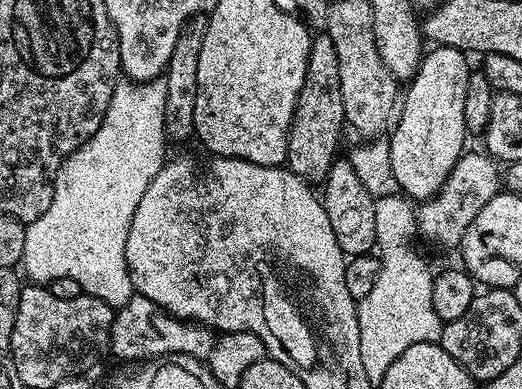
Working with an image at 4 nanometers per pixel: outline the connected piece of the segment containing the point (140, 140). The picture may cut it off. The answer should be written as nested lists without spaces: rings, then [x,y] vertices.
[[[164,77],[159,79],[147,79],[144,83],[135,81],[117,82],[114,93],[110,97],[110,105],[106,109],[106,117],[102,117],[102,125],[98,129],[98,133],[94,133],[94,137],[90,137],[87,141],[73,151],[61,162],[59,171],[56,172],[56,184],[54,185],[54,193],[50,201],[50,209],[43,213],[33,223],[26,226],[26,249],[24,250],[24,258],[22,260],[23,274],[29,275],[31,282],[36,285],[47,285],[58,277],[70,277],[73,281],[78,281],[81,292],[85,295],[93,295],[94,298],[108,303],[113,309],[121,307],[126,301],[130,301],[130,297],[134,294],[132,278],[128,272],[126,265],[126,237],[130,233],[130,221],[134,221],[134,209],[138,209],[138,201],[142,201],[142,193],[146,193],[146,189],[150,185],[150,181],[154,181],[154,177],[158,177],[158,173],[166,164],[164,157],[164,143],[166,144],[166,136],[164,133],[164,110],[166,109],[166,89],[167,81]]]

